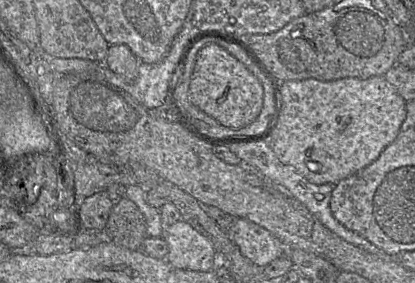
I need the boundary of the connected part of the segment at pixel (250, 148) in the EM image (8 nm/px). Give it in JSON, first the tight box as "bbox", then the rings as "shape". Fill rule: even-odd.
{"bbox":[219,137,380,253],"shape":[[[270,137],[261,140],[242,142],[235,140],[221,140],[219,143],[227,145],[229,150],[232,151],[246,167],[257,170],[266,179],[282,187],[293,198],[304,205],[326,228],[334,232],[337,236],[369,253],[380,253],[379,249],[373,243],[360,234],[346,228],[333,215],[330,208],[330,201],[332,191],[337,184],[325,183],[317,185],[309,182],[294,166],[286,165],[278,159],[271,148],[269,139]]]}

